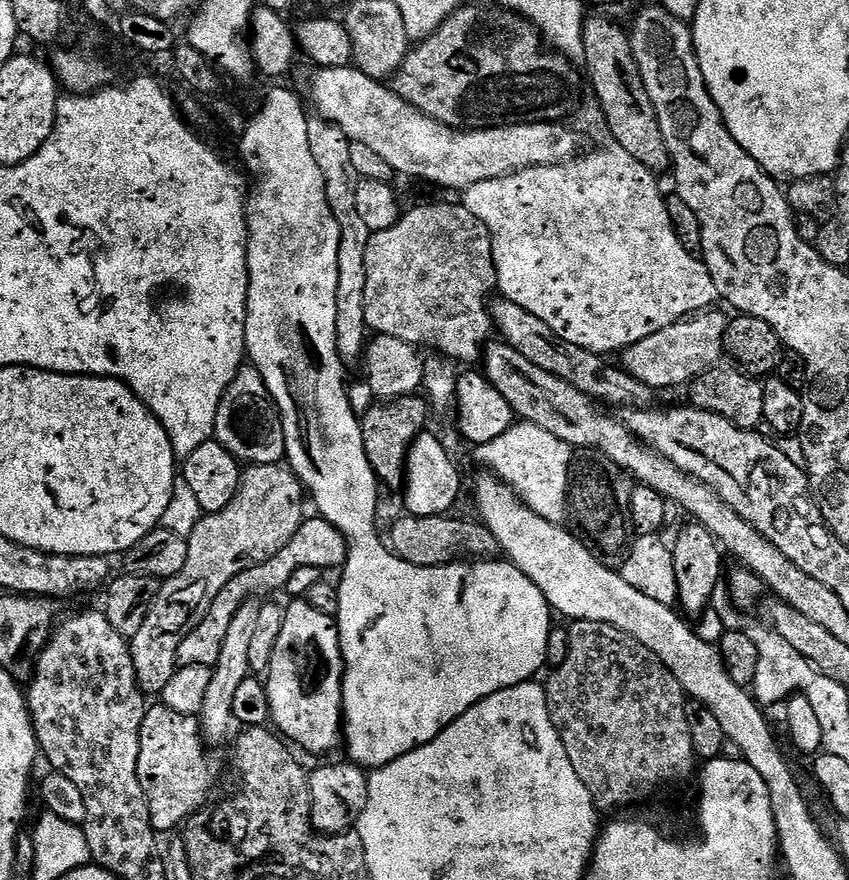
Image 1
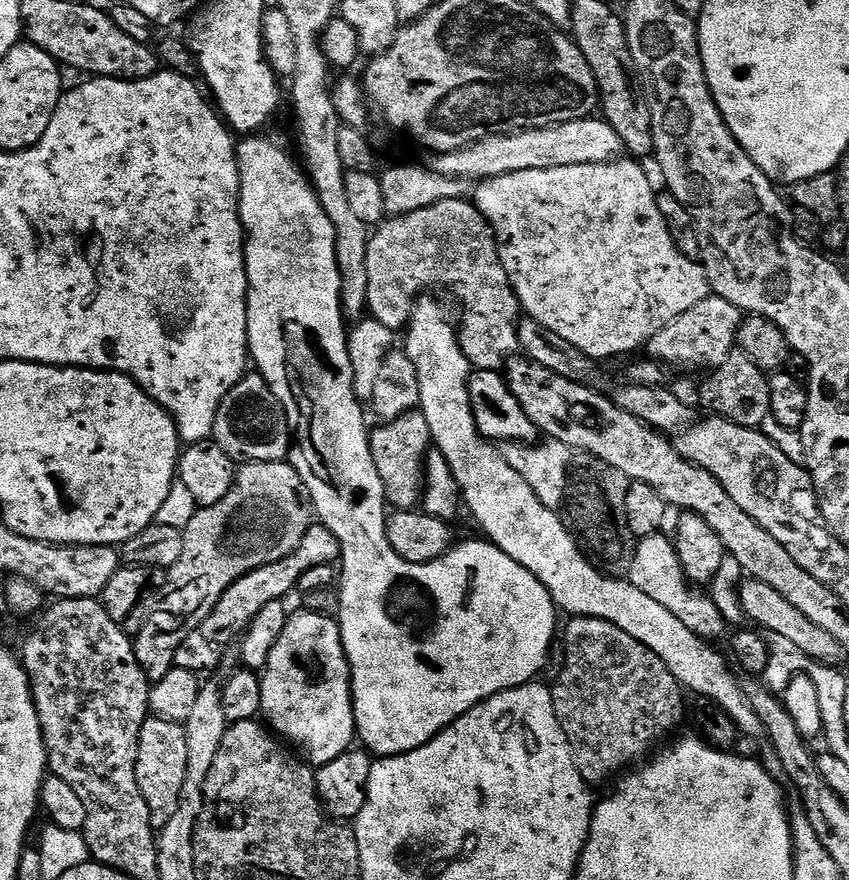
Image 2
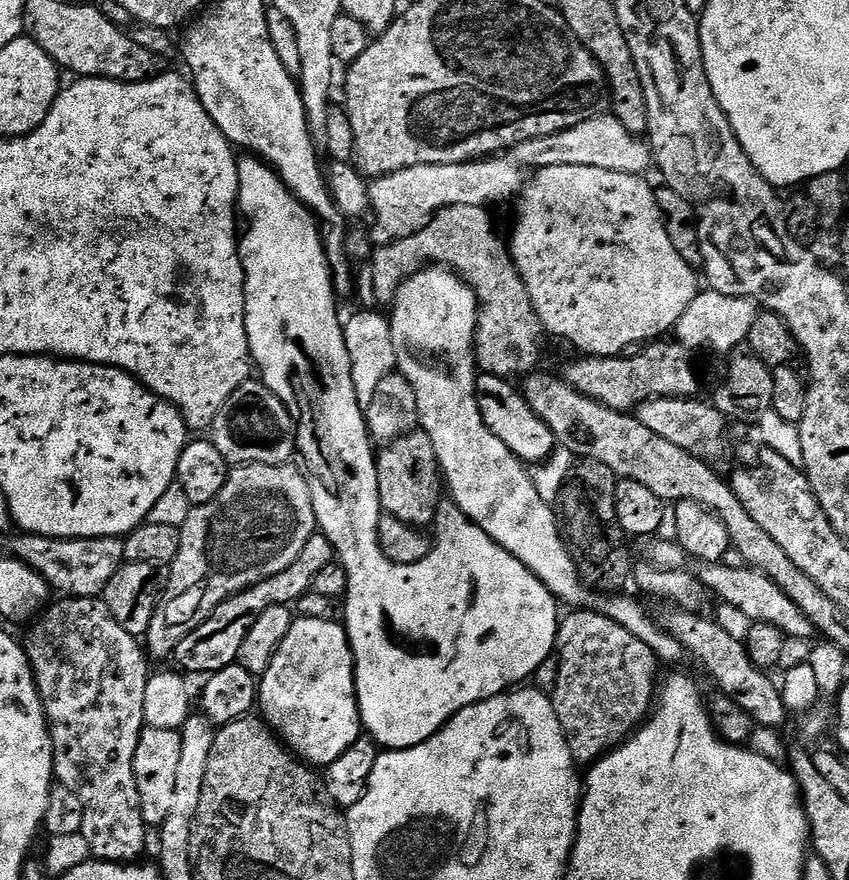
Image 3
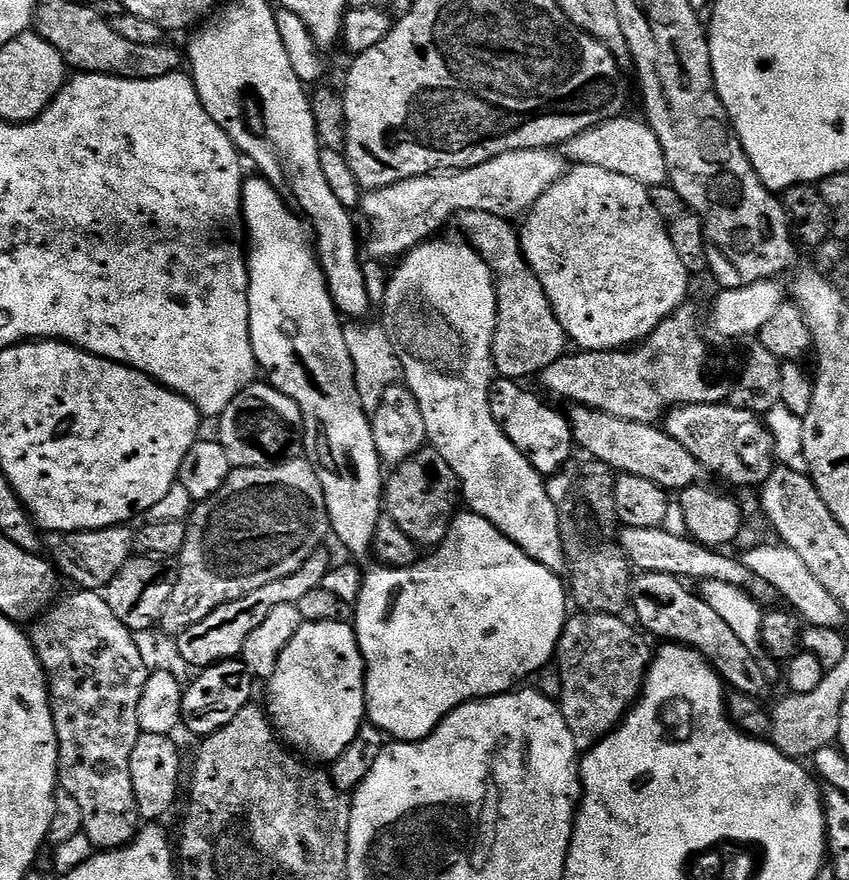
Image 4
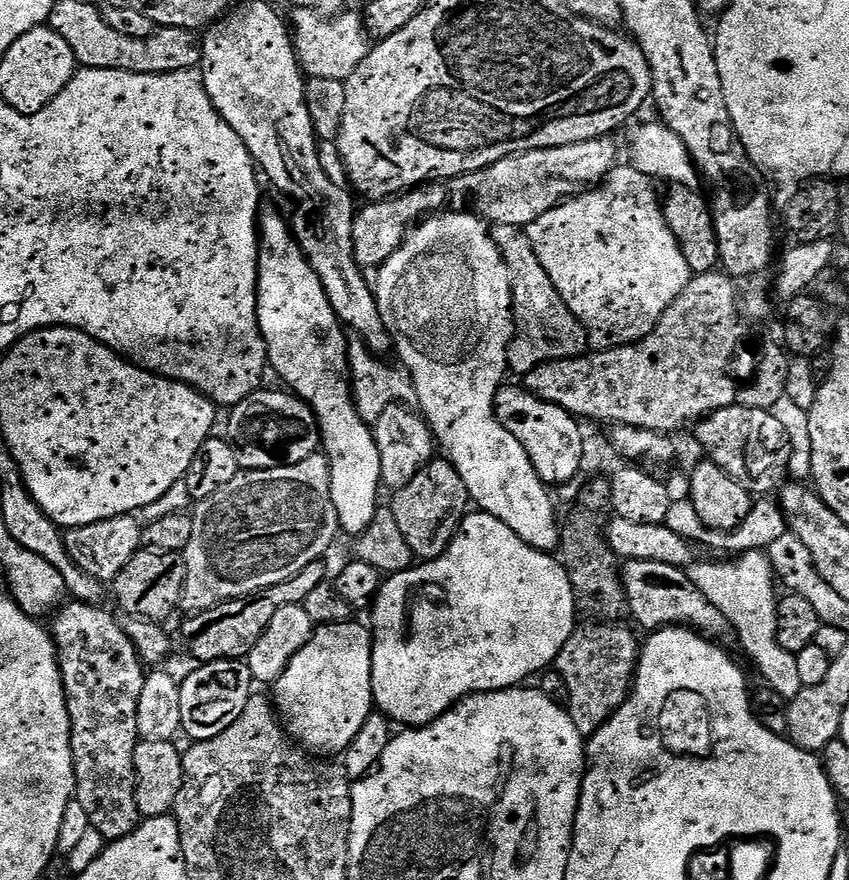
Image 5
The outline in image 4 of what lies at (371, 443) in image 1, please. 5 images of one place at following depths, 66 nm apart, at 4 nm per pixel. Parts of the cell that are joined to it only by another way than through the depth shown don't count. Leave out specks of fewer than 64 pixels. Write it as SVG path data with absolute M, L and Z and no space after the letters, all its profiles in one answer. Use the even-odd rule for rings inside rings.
M425 446L414 455L403 460L401 464L395 465L391 469L392 477L387 477L386 483L382 488L382 504L386 509L386 515L393 520L402 534L406 534L412 539L413 543L421 549L435 549L444 540L448 532L448 525L454 515L452 508L452 495L455 497L458 492L456 476L450 470L446 458L438 454L435 448Z

